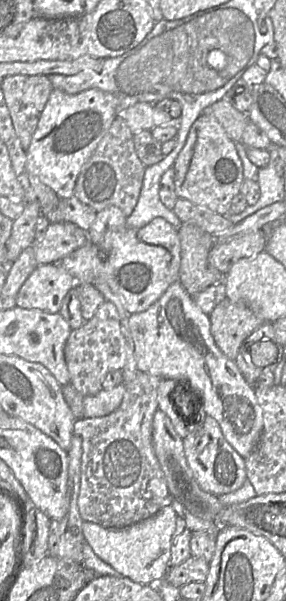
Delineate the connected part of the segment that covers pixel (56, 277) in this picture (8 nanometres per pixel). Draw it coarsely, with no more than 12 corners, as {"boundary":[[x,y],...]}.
{"boundary":[[59,263],[38,265],[16,307],[58,313],[76,279]]}

